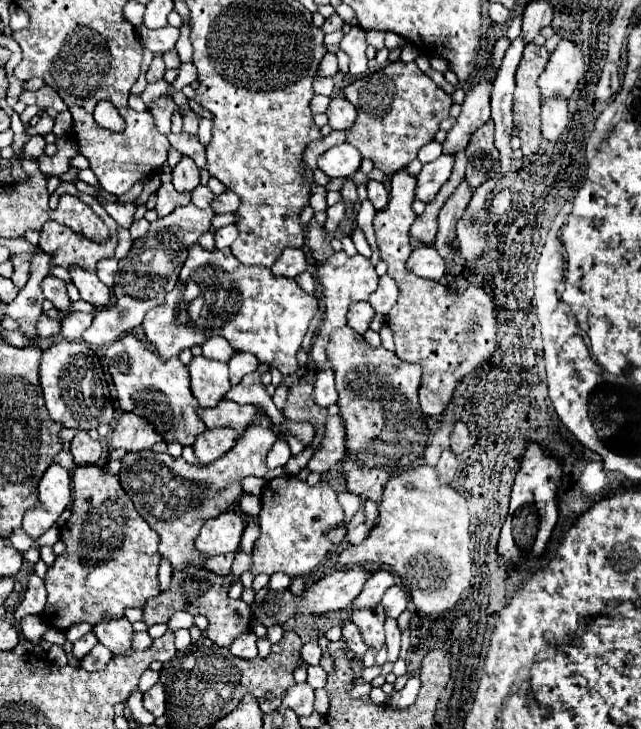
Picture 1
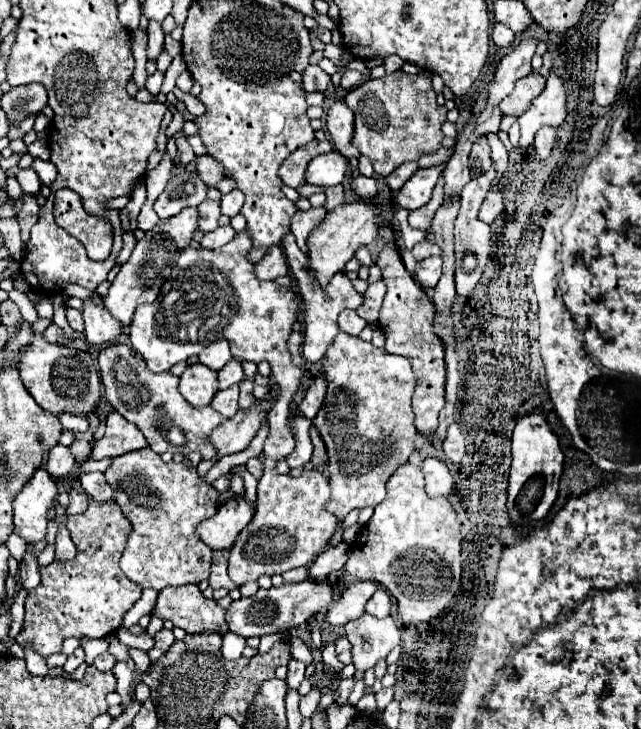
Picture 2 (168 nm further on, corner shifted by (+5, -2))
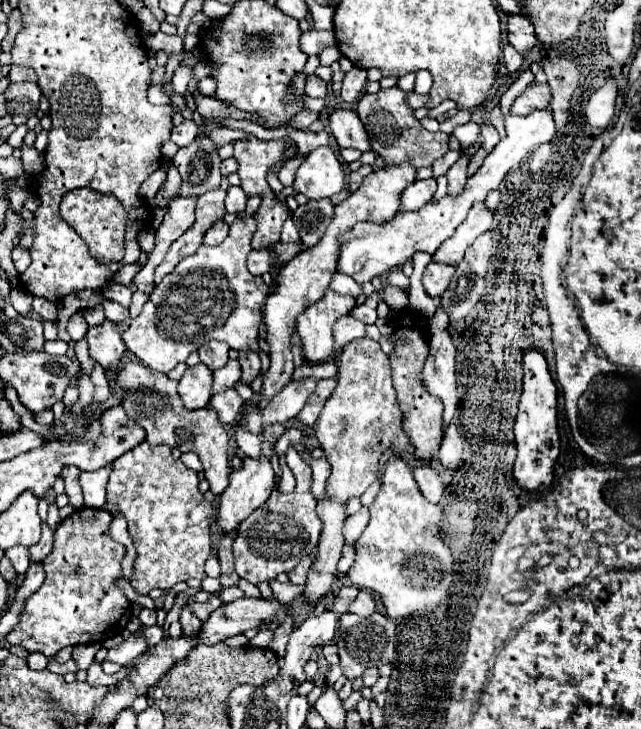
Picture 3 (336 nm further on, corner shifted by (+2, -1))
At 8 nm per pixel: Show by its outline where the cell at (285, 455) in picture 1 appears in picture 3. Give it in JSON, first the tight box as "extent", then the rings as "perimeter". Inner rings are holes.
{"extent":[123,215,269,373],"perimeter":[[[255,215],[239,217],[229,225],[227,239],[217,247],[201,245],[193,255],[185,257],[169,277],[165,277],[155,291],[151,293],[149,301],[145,303],[139,317],[135,317],[129,329],[123,333],[123,343],[127,351],[131,351],[143,365],[151,367],[153,371],[167,373],[179,361],[185,361],[193,351],[201,347],[201,343],[217,339],[225,341],[231,349],[253,349],[259,351],[259,325],[263,319],[263,305],[269,295],[269,285],[261,277],[253,277],[247,271],[247,253],[251,251],[251,237],[255,233]]]}

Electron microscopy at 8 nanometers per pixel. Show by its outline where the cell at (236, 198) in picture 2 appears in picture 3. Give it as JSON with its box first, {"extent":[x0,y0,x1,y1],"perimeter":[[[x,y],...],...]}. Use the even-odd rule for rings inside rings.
{"extent":[225,187,247,213],"perimeter":[[[229,187],[227,197],[225,197],[227,213],[241,213],[241,211],[245,211],[245,205],[247,205],[245,191],[241,187]]]}

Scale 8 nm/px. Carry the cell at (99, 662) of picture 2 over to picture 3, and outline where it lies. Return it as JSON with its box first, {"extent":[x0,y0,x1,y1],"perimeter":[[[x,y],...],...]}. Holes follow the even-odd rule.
{"extent":[107,635,147,665],"perimeter":[[[135,635],[135,637],[123,639],[119,645],[111,647],[107,653],[107,659],[115,661],[119,665],[127,665],[133,659],[137,659],[139,655],[143,655],[145,651],[147,651],[147,641],[141,635]]]}

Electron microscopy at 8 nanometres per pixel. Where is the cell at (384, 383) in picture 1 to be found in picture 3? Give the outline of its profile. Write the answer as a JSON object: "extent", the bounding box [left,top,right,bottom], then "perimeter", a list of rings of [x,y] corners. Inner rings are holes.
{"extent":[303,337,411,605],"perimeter":[[[369,337],[353,341],[341,351],[337,363],[339,385],[333,391],[331,399],[325,403],[315,423],[315,435],[321,443],[321,449],[325,451],[325,457],[331,463],[331,477],[327,487],[329,499],[317,503],[317,515],[323,521],[323,531],[317,545],[317,555],[305,581],[303,599],[307,605],[313,605],[317,599],[321,599],[337,577],[337,561],[345,543],[341,535],[343,521],[347,517],[345,501],[349,497],[361,497],[365,489],[379,479],[379,459],[385,449],[395,447],[403,451],[411,445],[409,437],[401,429],[403,415],[397,407],[397,397],[393,391],[389,357],[381,351],[379,343]]]}

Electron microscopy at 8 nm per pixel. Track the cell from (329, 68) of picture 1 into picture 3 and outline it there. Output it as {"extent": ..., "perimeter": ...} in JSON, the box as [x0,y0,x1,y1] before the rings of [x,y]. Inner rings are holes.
{"extent":[305,75,327,97],"perimeter":[[[315,75],[307,77],[305,95],[309,95],[309,97],[325,97],[325,93],[327,93],[327,83],[325,83],[325,81],[321,81],[321,79],[315,77]]]}

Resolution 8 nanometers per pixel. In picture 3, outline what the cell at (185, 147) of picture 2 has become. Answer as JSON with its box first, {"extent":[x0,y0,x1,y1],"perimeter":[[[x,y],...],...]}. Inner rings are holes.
{"extent":[171,119,199,147],"perimeter":[[[183,119],[181,125],[175,125],[173,127],[173,133],[171,133],[171,141],[175,141],[179,147],[187,147],[187,143],[193,143],[195,137],[199,133],[199,127],[193,119]]]}

